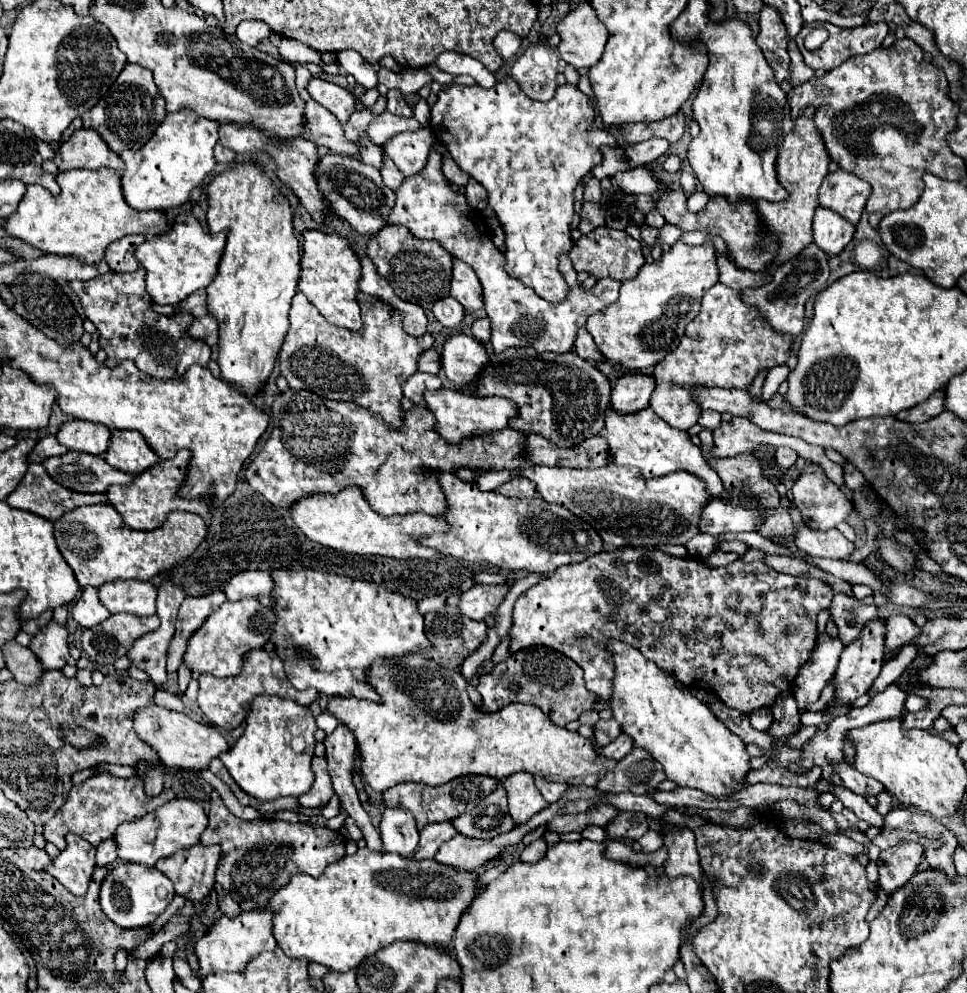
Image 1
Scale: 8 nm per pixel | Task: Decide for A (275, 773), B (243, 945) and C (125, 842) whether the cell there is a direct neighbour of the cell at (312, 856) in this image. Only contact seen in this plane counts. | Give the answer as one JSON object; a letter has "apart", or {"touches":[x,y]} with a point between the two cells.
{"A":"apart","B":{"touches":[239,913]},"C":{"touches":[205,828]}}

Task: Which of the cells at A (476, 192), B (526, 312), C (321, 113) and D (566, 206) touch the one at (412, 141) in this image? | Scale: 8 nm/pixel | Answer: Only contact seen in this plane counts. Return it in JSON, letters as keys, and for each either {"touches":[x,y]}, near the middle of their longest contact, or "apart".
{"A":"apart","B":{"touches":[424,165]},"C":"apart","D":{"touches":[432,132]}}

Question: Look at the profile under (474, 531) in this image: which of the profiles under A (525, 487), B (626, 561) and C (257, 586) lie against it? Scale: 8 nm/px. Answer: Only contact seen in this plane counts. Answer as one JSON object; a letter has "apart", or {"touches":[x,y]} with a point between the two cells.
{"A":{"touches":[514,496]},"B":{"touches":[574,562]},"C":"apart"}

